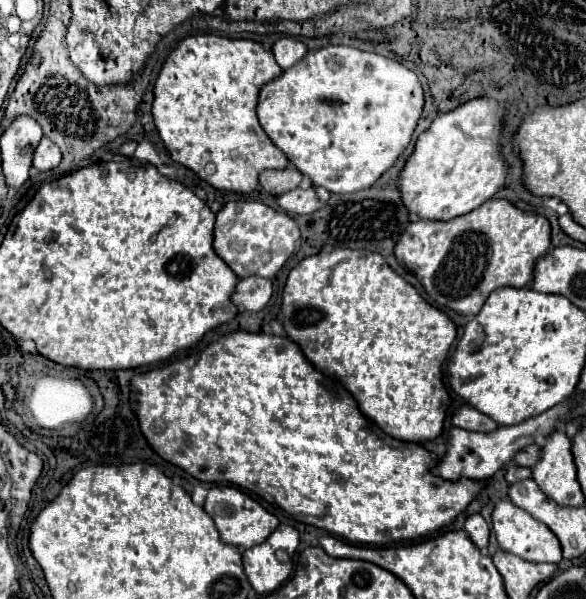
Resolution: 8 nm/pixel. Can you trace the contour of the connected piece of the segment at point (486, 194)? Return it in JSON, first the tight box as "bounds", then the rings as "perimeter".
{"bounds":[398,97,508,221],"perimeter":[[[486,97],[472,99],[450,113],[438,115],[432,121],[432,125],[418,135],[412,155],[406,159],[402,171],[398,173],[398,191],[402,195],[404,207],[410,213],[418,215],[420,219],[450,221],[458,215],[470,213],[472,209],[480,207],[484,201],[492,199],[494,193],[504,185],[506,169],[508,169],[500,157],[500,145],[498,145],[500,123],[502,123],[502,105]]]}

